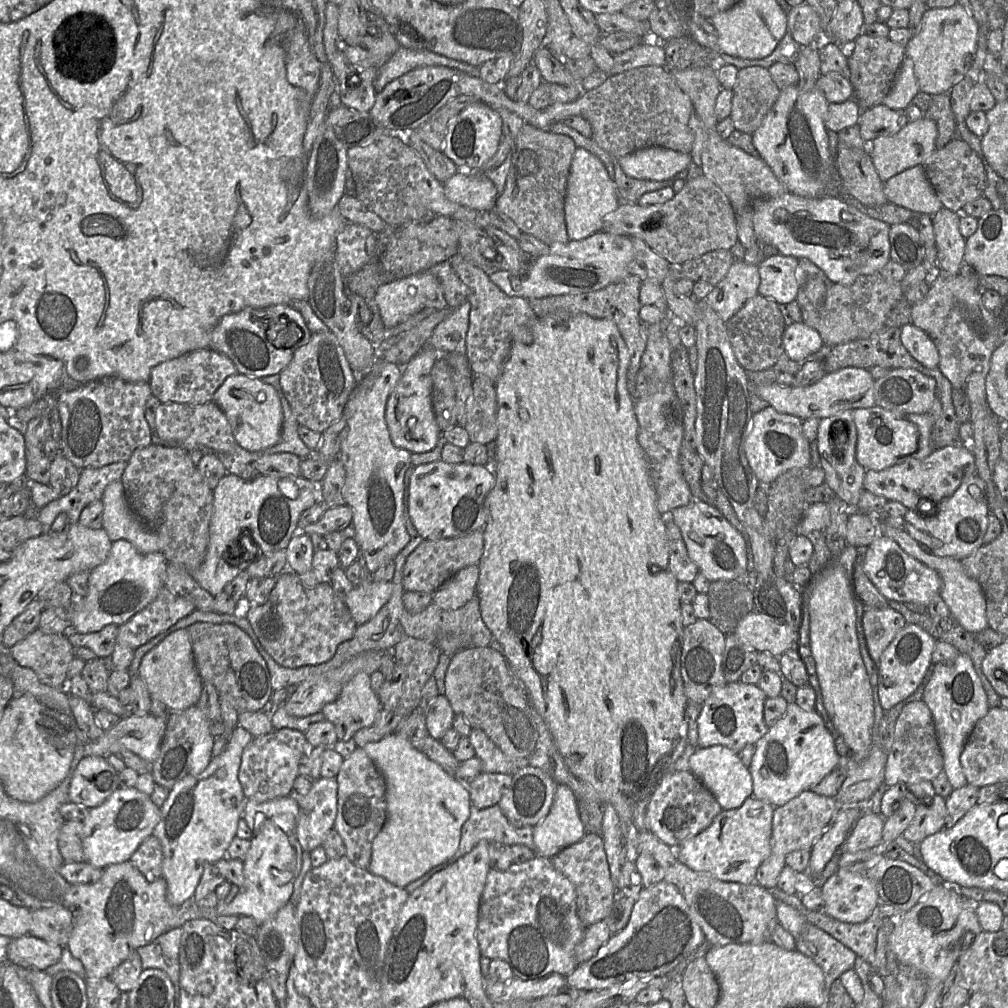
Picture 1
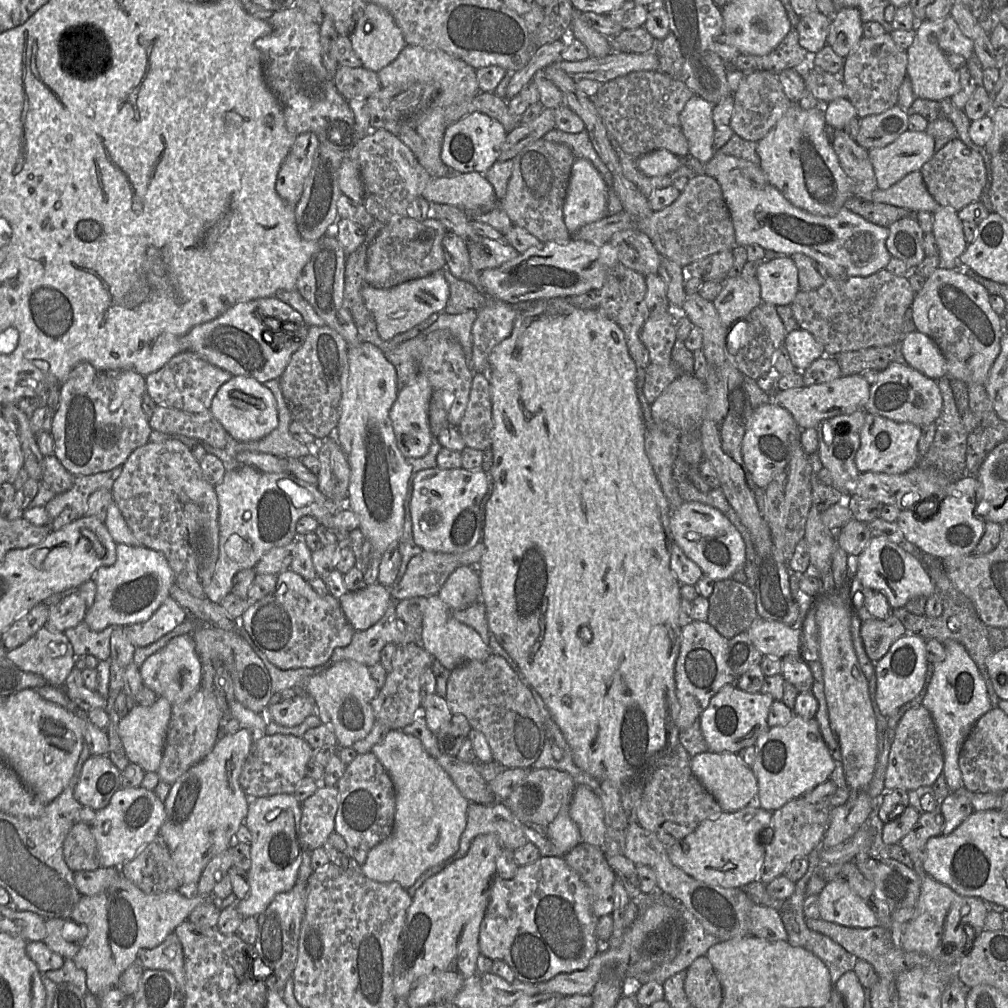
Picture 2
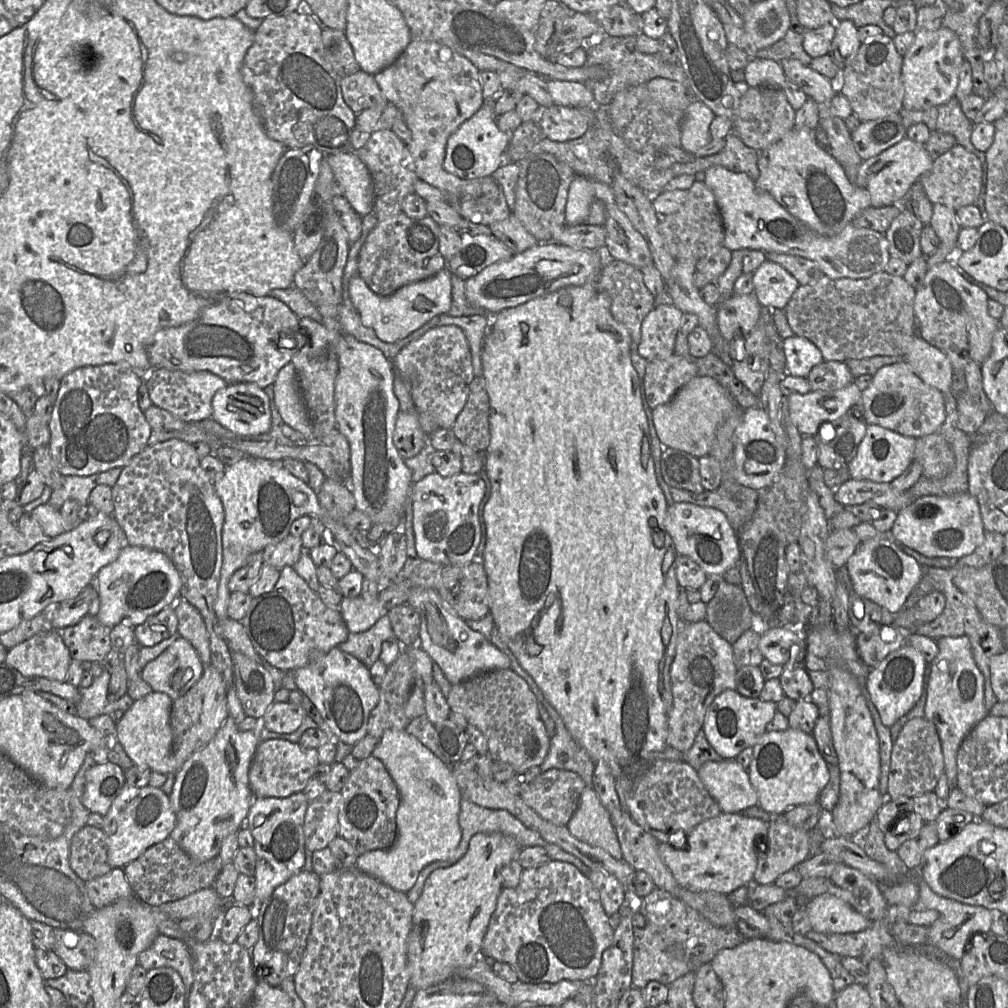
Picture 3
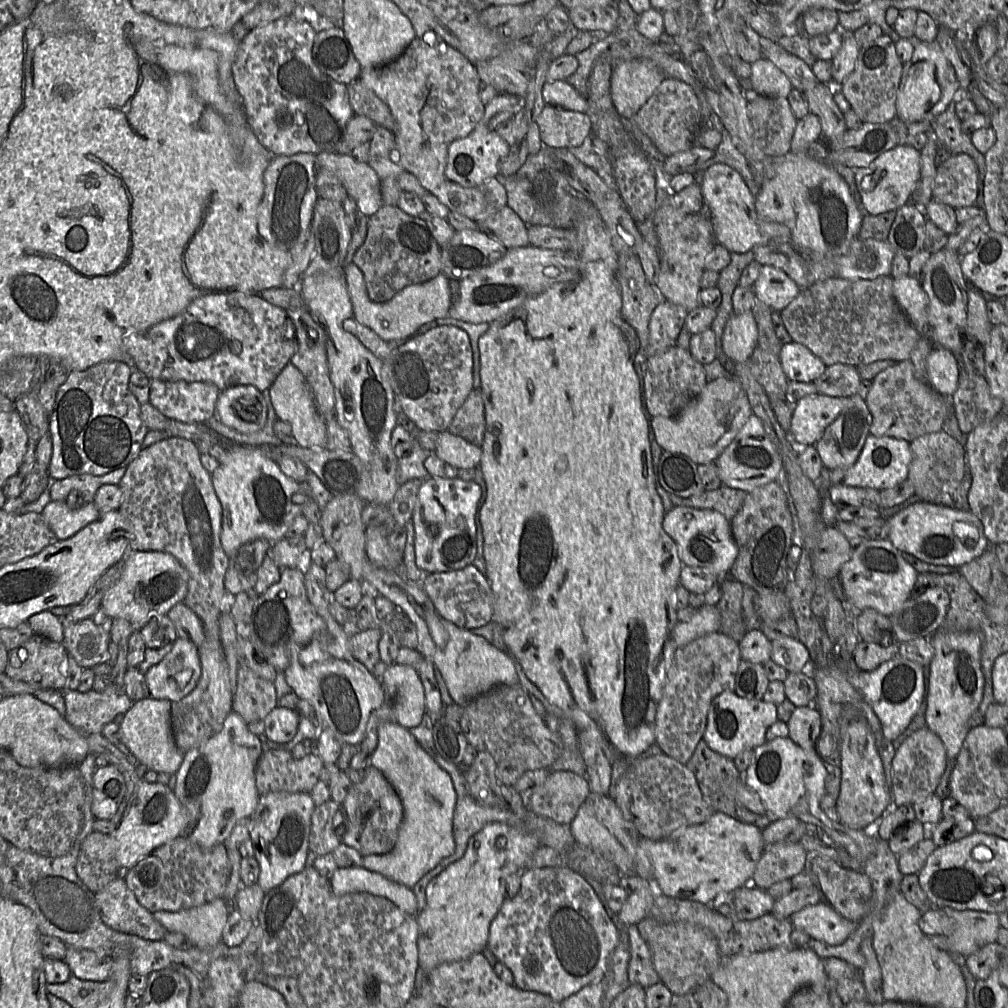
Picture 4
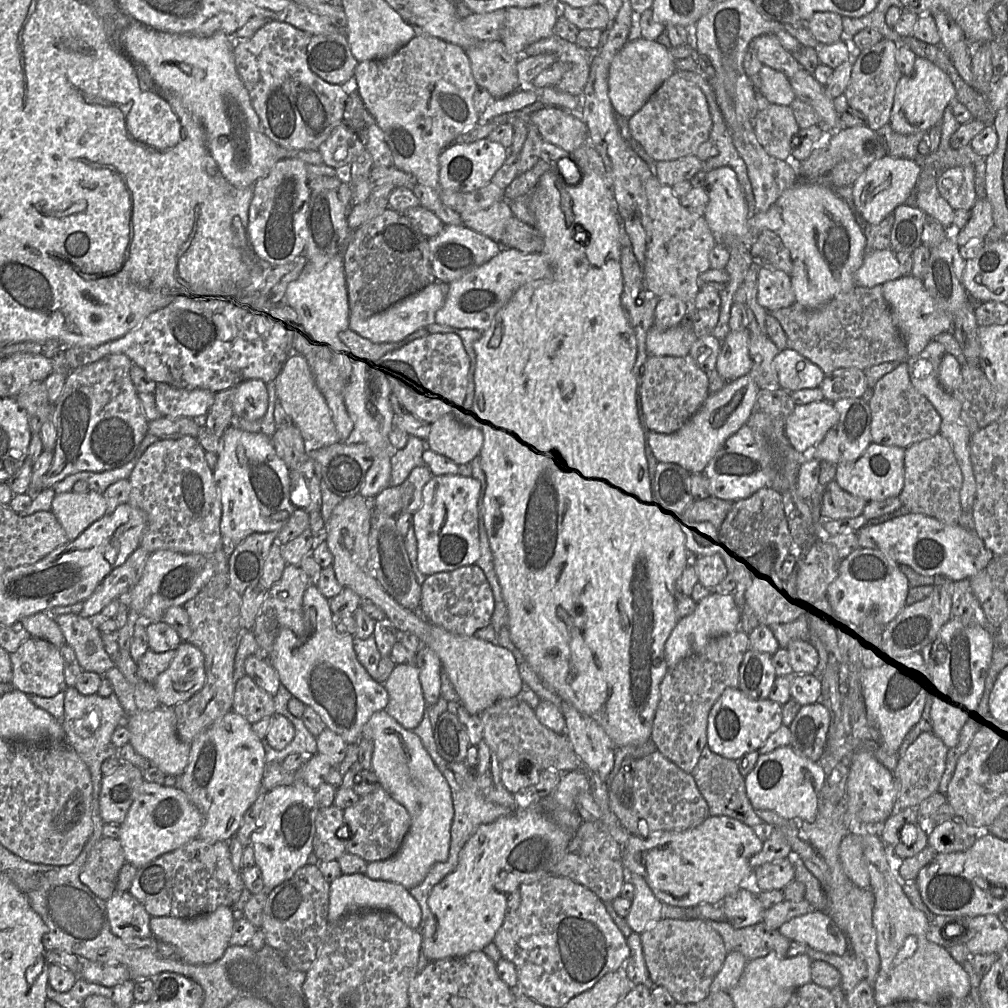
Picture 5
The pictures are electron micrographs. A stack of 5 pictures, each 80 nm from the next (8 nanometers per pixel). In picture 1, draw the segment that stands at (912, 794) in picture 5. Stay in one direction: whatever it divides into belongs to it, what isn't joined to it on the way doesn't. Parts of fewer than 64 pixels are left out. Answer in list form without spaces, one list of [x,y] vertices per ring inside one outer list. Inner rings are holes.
[[[923,700],[913,701],[899,714],[885,765],[884,784],[932,781],[943,770],[943,756],[938,743],[933,716]]]

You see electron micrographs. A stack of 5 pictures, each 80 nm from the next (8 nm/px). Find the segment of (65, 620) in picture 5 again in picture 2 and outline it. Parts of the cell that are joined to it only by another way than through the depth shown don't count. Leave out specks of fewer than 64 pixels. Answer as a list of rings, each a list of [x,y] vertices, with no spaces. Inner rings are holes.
[[[82,621],[77,626],[65,630],[64,634],[72,644],[76,657],[92,655],[101,661],[110,658],[110,637],[115,627],[118,626],[110,625],[101,631],[93,631],[84,621]]]

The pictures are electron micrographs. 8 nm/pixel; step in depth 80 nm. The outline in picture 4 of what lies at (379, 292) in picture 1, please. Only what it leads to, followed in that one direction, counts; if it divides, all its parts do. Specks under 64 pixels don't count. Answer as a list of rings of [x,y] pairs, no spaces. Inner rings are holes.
[[[350,263],[345,267],[345,276],[353,306],[353,317],[383,340],[406,338],[423,324],[448,316],[451,307],[449,279],[442,272],[427,282],[403,288],[392,299],[382,303],[370,300],[363,273],[355,264]]]

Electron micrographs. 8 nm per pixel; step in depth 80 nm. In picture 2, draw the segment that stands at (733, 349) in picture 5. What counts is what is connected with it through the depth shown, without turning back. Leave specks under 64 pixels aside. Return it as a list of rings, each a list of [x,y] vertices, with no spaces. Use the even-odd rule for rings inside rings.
[[[740,275],[726,277],[721,283],[722,290],[712,303],[722,325],[729,329],[762,303],[760,285],[756,276],[744,279]]]

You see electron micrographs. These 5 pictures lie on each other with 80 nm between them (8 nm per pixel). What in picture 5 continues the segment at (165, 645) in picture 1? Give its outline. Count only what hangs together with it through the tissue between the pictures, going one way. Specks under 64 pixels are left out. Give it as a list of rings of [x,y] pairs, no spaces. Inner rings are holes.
[[[181,641],[168,668],[155,679],[153,687],[160,705],[174,707],[197,693],[205,683],[204,657],[193,644]]]

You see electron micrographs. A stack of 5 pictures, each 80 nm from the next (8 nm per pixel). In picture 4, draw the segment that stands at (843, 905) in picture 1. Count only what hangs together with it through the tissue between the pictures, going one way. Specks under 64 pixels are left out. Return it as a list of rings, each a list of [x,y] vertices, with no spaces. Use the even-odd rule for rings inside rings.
[[[824,900],[794,913],[790,920],[794,929],[832,946],[844,943],[858,926],[858,923],[841,916]]]

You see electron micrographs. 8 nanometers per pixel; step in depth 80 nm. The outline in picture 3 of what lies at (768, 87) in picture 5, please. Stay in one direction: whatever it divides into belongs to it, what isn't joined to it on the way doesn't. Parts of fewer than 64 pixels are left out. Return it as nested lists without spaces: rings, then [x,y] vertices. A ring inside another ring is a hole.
[[[752,59],[745,68],[749,87],[771,86],[783,89],[787,77],[780,63],[771,59]]]

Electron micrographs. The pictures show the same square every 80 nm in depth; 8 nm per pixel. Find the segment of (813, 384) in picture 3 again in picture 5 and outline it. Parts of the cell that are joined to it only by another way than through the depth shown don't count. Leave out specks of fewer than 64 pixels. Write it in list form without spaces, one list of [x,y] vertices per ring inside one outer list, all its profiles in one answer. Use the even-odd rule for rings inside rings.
[[[841,368],[826,375],[819,386],[824,400],[836,402],[843,398],[861,398],[867,389],[864,370]]]

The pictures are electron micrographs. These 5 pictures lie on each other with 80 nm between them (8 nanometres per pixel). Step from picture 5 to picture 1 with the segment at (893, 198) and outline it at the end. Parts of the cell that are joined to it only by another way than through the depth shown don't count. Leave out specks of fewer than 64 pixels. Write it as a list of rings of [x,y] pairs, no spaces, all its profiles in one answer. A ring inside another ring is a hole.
[[[925,116],[917,121],[908,122],[892,136],[878,137],[869,144],[869,155],[883,183],[897,174],[922,163],[936,150],[938,135],[936,123]]]

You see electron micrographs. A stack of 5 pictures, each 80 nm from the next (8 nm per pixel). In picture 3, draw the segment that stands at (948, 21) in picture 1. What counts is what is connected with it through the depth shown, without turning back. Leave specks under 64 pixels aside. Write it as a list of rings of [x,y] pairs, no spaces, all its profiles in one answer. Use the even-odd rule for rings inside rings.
[[[944,26],[935,31],[917,29],[915,40],[903,57],[903,108],[923,110],[933,106],[939,107],[955,97],[959,70],[964,60],[959,39],[952,30]]]

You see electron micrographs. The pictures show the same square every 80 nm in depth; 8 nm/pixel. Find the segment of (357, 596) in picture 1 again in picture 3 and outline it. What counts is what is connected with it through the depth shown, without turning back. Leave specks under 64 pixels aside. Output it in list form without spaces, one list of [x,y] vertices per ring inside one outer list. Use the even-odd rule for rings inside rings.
[[[362,596],[343,597],[340,612],[350,633],[360,633],[371,628],[388,610],[379,602],[366,602]]]

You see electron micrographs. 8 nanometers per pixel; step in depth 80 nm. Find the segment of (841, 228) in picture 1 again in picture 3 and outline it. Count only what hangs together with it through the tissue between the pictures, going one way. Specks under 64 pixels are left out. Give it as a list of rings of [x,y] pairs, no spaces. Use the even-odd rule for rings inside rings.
[[[722,166],[707,169],[703,181],[715,196],[725,230],[723,246],[730,251],[755,249],[798,255],[816,262],[831,279],[864,279],[886,269],[891,255],[883,233],[849,223],[835,236],[820,235],[793,217],[772,195],[760,190],[747,174]]]

